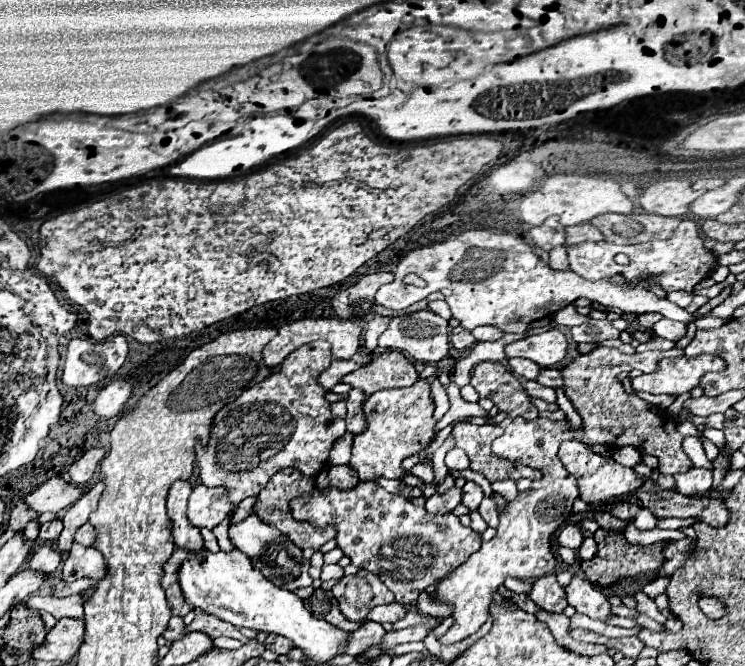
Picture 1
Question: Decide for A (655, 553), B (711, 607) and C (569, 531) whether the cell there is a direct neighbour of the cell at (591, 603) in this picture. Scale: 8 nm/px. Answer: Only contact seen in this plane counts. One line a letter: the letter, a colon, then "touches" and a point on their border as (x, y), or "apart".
A: touches (592, 582)
B: apart
C: apart

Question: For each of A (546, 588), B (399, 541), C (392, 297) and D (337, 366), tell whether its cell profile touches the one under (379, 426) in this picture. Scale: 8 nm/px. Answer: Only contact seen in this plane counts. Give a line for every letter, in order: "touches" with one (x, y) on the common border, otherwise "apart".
A: apart
B: touches (366, 481)
C: apart
D: apart

